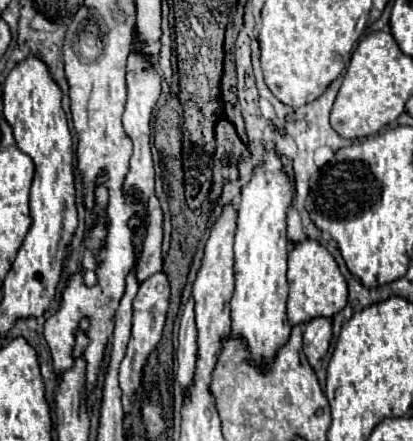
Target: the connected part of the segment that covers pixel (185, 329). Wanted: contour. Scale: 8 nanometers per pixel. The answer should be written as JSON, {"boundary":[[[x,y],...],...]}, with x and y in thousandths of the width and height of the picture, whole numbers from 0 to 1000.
{"boundary":[[[467,678],[448,692],[443,719],[438,719],[438,746],[433,746],[433,796],[429,796],[433,841],[429,859],[438,868],[438,882],[453,882],[472,850],[472,710],[467,710]]]}

